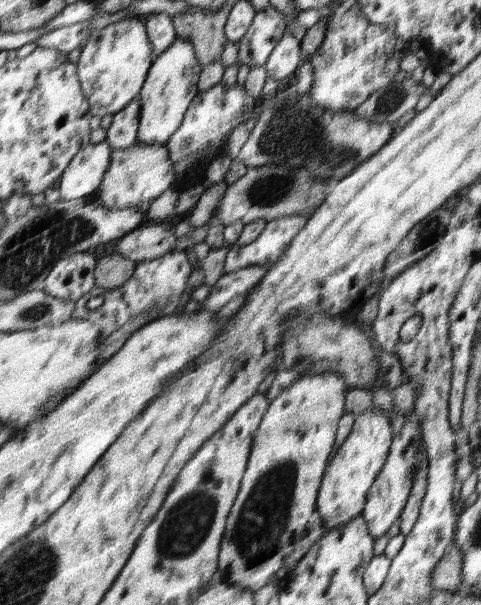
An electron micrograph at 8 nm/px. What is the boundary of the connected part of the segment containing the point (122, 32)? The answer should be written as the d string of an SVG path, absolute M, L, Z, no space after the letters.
M128 18L109 24L102 29L94 30L86 45L82 47L75 66L78 79L81 82L82 93L86 96L90 111L93 112L97 120L104 117L104 115L117 114L129 106L135 98L139 98L142 86L145 85L154 60L153 44L149 39L148 29L142 21Z

